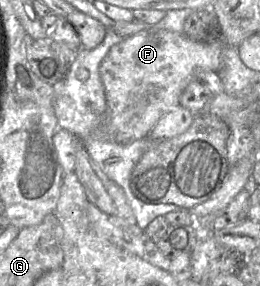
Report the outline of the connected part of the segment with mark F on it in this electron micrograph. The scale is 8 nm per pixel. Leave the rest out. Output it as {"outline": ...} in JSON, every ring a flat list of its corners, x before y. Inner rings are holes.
{"outline":[[150,28,143,30,137,34,124,37,122,41,116,45,113,45,108,51,107,55,104,57,103,61,100,65,100,77,105,89,106,96,106,110,102,114,102,120,100,126,97,130,94,131,92,138,116,142,120,144,131,143,133,141,137,141,149,136,150,132,156,125,156,123,168,112,175,109,180,105,180,97,183,93,186,86,193,80,198,78,198,71,211,70,217,72,222,63,222,52,225,48,225,43,201,43,196,42,188,37,186,37,183,33,175,33,168,30,160,29,160,30,150,30]]}

